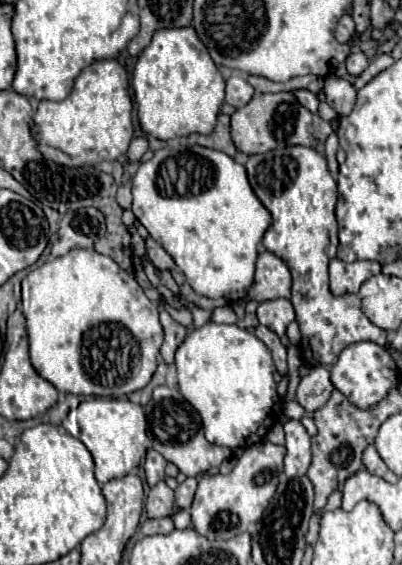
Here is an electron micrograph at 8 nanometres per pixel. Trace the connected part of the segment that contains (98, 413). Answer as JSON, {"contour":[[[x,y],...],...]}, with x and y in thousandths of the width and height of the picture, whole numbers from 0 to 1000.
{"contour":[[[316,699],[296,704],[231,703],[209,708],[189,724],[172,729],[154,754],[172,768],[199,777],[219,791],[219,798],[229,802],[234,819],[239,819],[239,851],[249,858],[328,837],[348,823],[348,816],[358,812],[358,805],[363,805],[368,781],[363,781],[363,738],[358,738],[358,724],[348,717],[338,717],[338,713],[328,713]]]}

